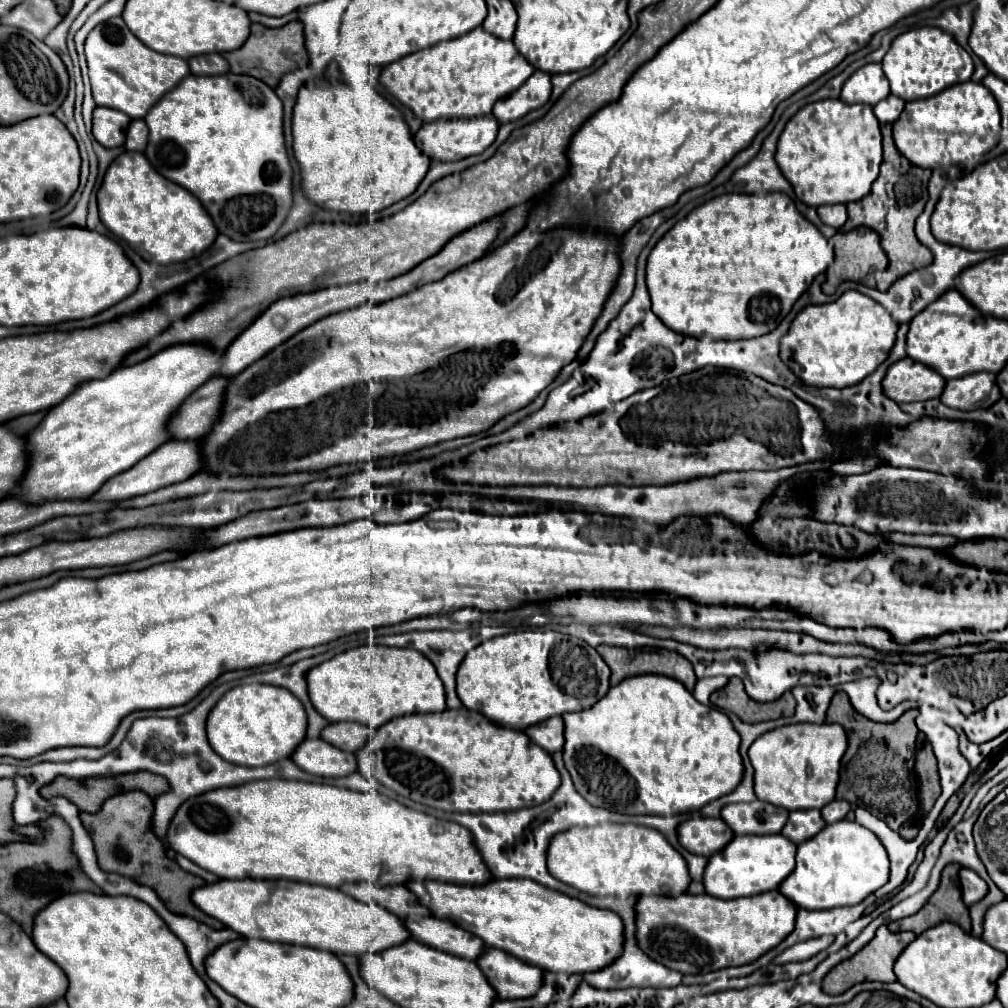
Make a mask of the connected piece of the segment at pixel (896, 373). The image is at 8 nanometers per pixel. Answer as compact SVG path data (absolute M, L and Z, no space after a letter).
M904 357L888 367L882 387L884 395L888 395L892 401L912 403L940 397L944 383L946 381L936 371L912 361L910 357Z

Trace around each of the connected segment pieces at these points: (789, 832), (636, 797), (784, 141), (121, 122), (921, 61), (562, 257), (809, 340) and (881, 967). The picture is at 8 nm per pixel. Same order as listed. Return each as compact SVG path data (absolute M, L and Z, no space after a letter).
M808 809L808 811L792 811L788 817L788 823L784 825L782 833L796 845L812 839L816 833L824 829L824 819L818 809Z
M636 675L636 677L628 677L622 683L618 683L616 687L610 687L608 695L604 699L600 699L600 703L592 705L588 711L580 711L580 713L568 713L562 715L564 723L566 723L566 745L564 745L564 765L572 775L574 787L576 791L580 791L580 795L584 795L584 799L588 799L588 803L592 803L594 807L602 807L608 811L616 811L616 813L624 813L624 815L678 815L678 813L694 813L700 811L704 805L708 805L714 799L720 799L728 793L732 793L740 781L744 779L744 765L742 765L742 757L740 757L740 735L736 735L736 729L732 727L732 721L728 719L726 713L702 705L698 703L692 693L688 693L684 689L684 685L676 679L670 679L664 675Z
M842 99L810 103L786 123L778 139L776 163L806 205L858 201L868 195L882 163L880 123L870 105L848 105Z
M96 107L92 135L102 147L108 147L108 149L122 147L126 139L128 123L130 123L130 117L124 115L122 111L108 109L108 107Z
M918 27L898 35L882 59L882 69L890 81L890 91L904 99L914 101L932 97L946 87L970 81L974 73L972 57L954 41L954 37L938 27Z
M554 229L554 231L520 231L508 243L498 247L494 253L468 263L436 283L428 283L412 291L410 295L396 297L384 303L364 303L360 307L328 315L304 331L298 331L292 339L284 341L280 347L272 349L268 355L260 357L256 363L246 367L242 373L232 377L222 395L222 409L212 431L200 439L200 473L210 475L228 475L228 477L248 477L248 475L284 475L300 471L324 471L328 467L360 461L378 461L382 457L404 455L422 447L436 445L440 441L476 435L490 429L498 419L508 413L514 413L526 407L544 387L552 383L558 371L568 365L576 351L582 347L584 337L590 333L596 317L602 311L602 305L612 291L620 259L620 243L616 237L600 235L594 231L576 231L576 229Z
M846 291L840 299L826 305L808 305L804 307L796 319L790 323L788 333L780 339L780 359L794 371L798 379L812 387L848 387L860 383L868 377L890 353L896 339L898 323L890 317L890 313L876 303L874 299L858 293Z
M882 925L882 927L876 931L874 939L872 939L864 949L860 949L854 957L842 961L840 965L836 965L836 967L824 977L824 991L826 991L828 995L840 995L840 993L844 993L846 989L850 989L852 985L860 983L860 981L884 981L884 983L896 981L896 975L894 975L892 969L894 969L896 959L898 959L900 953L904 951L904 947L906 947L906 943L900 939L900 935L898 935L898 933L892 933L886 925Z

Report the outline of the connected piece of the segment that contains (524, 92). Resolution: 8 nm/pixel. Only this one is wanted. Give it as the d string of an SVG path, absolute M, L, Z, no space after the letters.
M534 71L520 89L516 89L512 95L496 101L492 115L496 115L496 119L502 125L522 119L526 113L540 109L548 101L550 91L552 91L550 75L546 75L542 71Z

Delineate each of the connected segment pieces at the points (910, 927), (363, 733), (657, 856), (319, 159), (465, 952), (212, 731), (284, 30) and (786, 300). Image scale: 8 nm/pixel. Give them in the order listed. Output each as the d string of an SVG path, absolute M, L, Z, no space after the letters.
M952 863L942 871L940 887L930 897L930 901L918 913L898 921L902 931L912 931L920 935L942 921L952 921L958 923L966 933L970 933L970 915L968 907L962 901L962 891L960 891L960 877L958 877L960 869L962 869L960 865Z
M350 721L330 723L322 731L322 739L326 743L332 743L334 747L340 747L342 751L352 751L352 753L360 751L360 747L364 747L370 735L372 735L370 727L364 727L362 723L350 723Z
M612 825L582 827L558 833L548 847L550 873L590 895L668 895L678 897L688 891L690 873L684 857L664 839L664 835L640 825Z
M316 79L306 83L296 99L292 117L292 149L300 165L300 187L310 203L340 213L378 213L412 195L428 173L430 159L418 151L400 111L374 87L352 89L344 83Z
M420 917L418 921L406 919L406 927L412 939L468 961L480 959L486 951L486 943L482 939L476 939L476 935L438 917Z
M252 683L230 689L208 715L208 741L226 761L244 767L264 767L286 759L306 739L304 705L286 689Z
M292 21L292 23L288 23L284 27L278 27L278 29L268 29L264 25L254 23L248 41L238 51L226 53L224 57L230 63L230 71L232 73L236 73L236 75L242 73L242 75L256 77L256 79L264 81L268 87L276 89L276 85L280 83L284 73L296 71L296 69L300 69L300 67L304 67L308 63L306 49L304 49L302 23Z
M724 193L718 195L704 205L696 207L692 213L688 213L682 221L678 221L652 249L646 265L646 285L652 297L652 311L662 319L662 323L682 335L690 335L696 339L710 337L710 339L750 339L760 337L770 331L774 331L780 321L788 315L796 299L808 289L812 279L828 269L828 265L834 261L834 247L830 245L829 239L824 237L816 225L812 225L794 205L794 201L784 193L768 193L768 195L744 195L744 193Z

